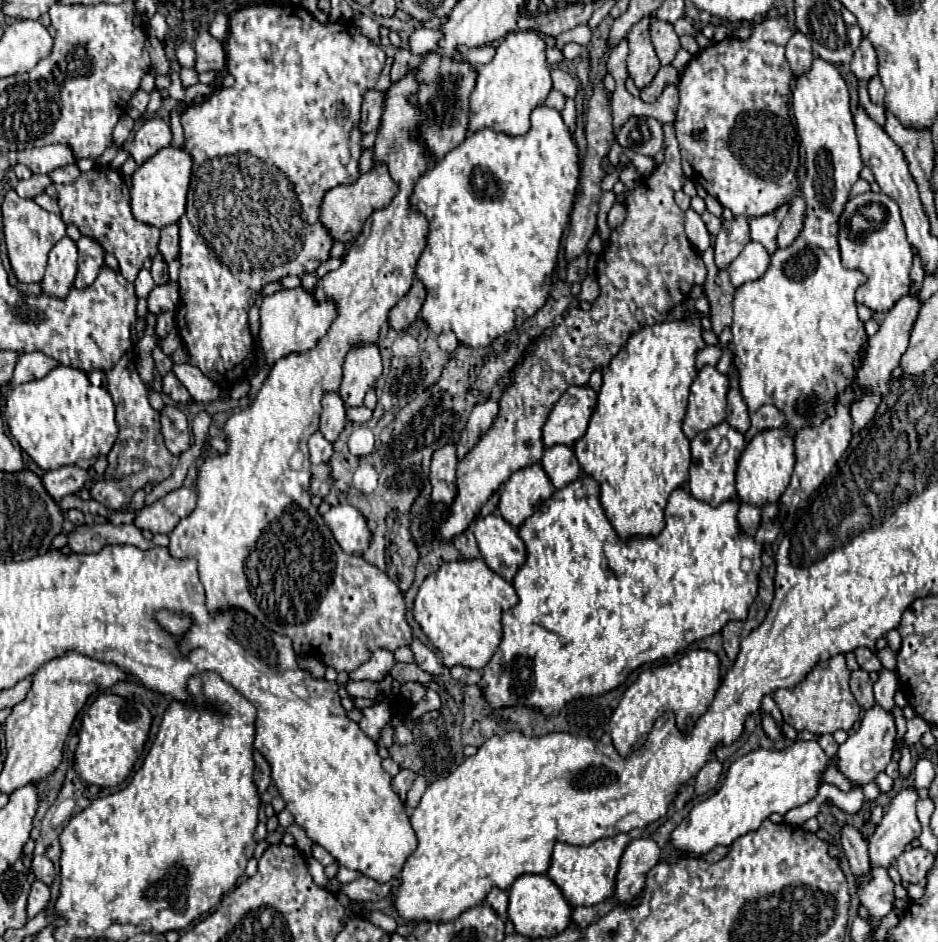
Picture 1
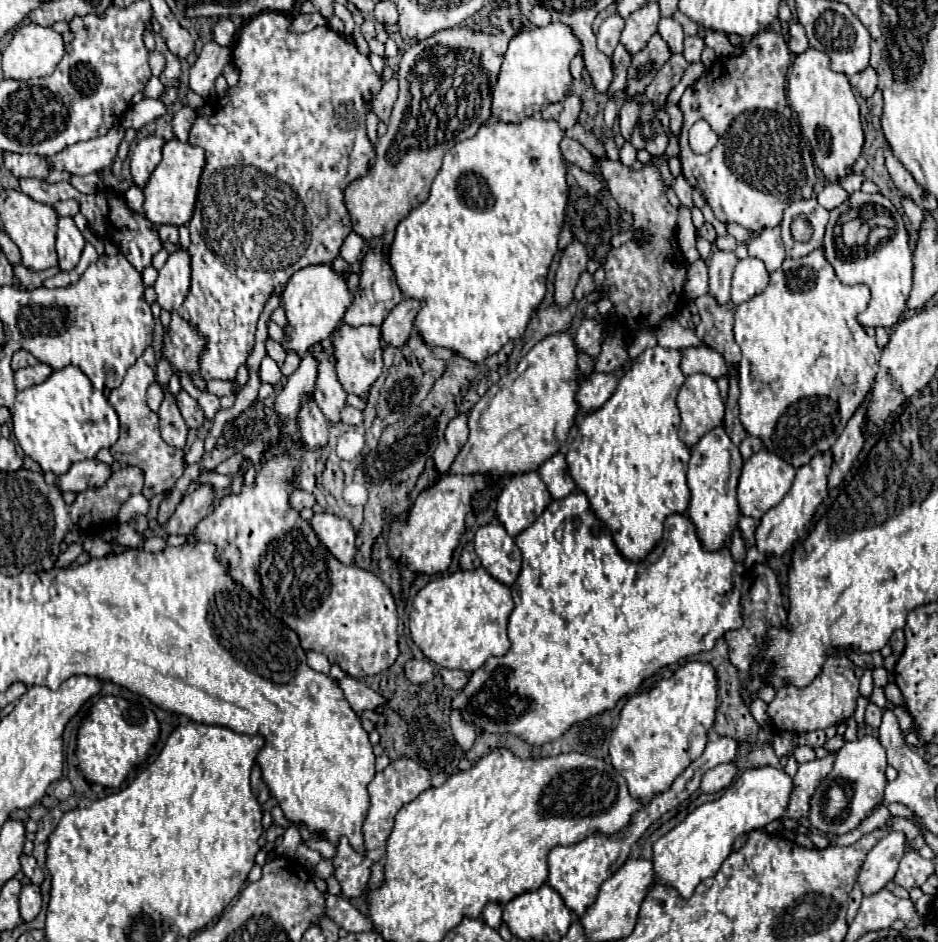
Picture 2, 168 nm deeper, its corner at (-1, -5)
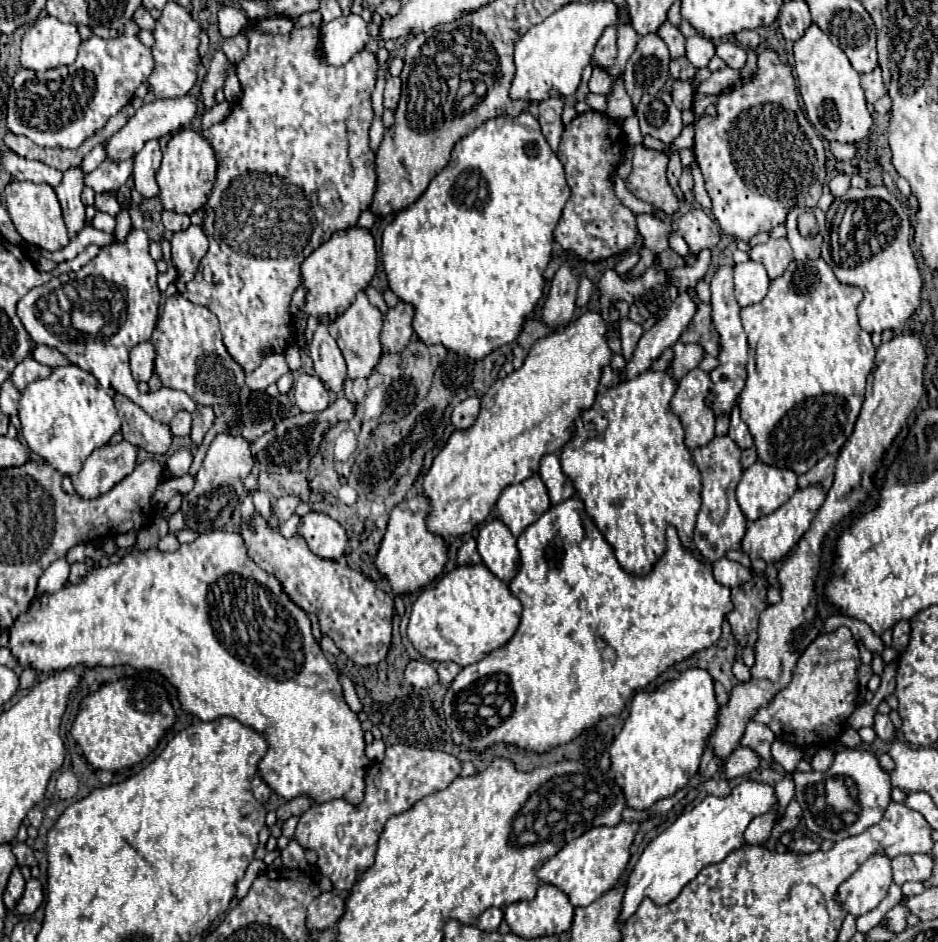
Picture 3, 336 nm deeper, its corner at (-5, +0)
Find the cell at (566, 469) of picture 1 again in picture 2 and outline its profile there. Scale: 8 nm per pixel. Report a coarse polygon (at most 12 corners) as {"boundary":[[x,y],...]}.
{"boundary":[[561,452],[539,468],[551,496],[565,498],[575,492]]}

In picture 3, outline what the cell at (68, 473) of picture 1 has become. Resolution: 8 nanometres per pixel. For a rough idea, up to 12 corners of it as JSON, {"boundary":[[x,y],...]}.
{"boundary":[[129,441],[95,449],[77,475],[75,493],[95,499],[135,469]]}

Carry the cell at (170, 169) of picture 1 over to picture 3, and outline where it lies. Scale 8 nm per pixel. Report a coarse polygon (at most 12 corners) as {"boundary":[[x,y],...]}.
{"boundary":[[181,129],[163,151],[163,209],[195,213],[217,175],[211,143]]}

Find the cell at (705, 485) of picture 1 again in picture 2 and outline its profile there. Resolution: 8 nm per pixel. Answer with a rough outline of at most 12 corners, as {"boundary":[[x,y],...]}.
{"boundary":[[723,426],[693,448],[687,516],[707,550],[739,522],[739,448]]}

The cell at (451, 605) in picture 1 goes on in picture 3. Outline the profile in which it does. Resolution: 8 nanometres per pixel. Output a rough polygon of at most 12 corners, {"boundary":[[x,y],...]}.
{"boundary":[[461,565],[413,603],[407,637],[467,667],[503,647],[521,601]]}

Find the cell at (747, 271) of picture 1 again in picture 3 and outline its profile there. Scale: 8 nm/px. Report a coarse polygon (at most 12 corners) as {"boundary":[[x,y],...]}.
{"boundary":[[763,265],[733,269],[741,307],[759,303],[769,289]]}

